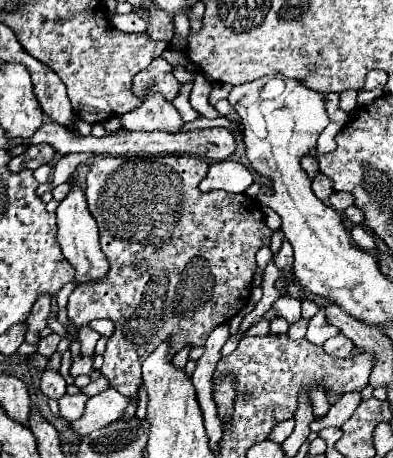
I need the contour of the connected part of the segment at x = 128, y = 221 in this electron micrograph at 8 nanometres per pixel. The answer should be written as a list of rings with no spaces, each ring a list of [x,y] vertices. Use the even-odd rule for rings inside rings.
[[[179,155],[179,157],[101,157],[93,163],[89,175],[87,175],[87,189],[85,189],[85,199],[89,205],[89,213],[93,215],[93,219],[99,225],[99,243],[103,253],[107,255],[107,261],[111,265],[111,271],[107,275],[107,279],[103,279],[101,283],[91,283],[89,287],[77,287],[67,303],[67,317],[71,321],[73,327],[83,327],[93,319],[111,319],[115,323],[115,333],[109,337],[107,341],[107,351],[103,355],[103,367],[101,367],[101,375],[109,381],[109,387],[117,389],[121,395],[127,395],[133,399],[133,403],[125,409],[123,413],[123,421],[129,421],[137,413],[137,397],[139,397],[139,387],[142,384],[141,363],[165,341],[169,341],[169,355],[175,357],[183,347],[203,347],[209,333],[217,327],[227,323],[229,319],[233,319],[249,301],[249,289],[251,289],[251,281],[253,281],[253,271],[255,271],[255,253],[269,243],[271,237],[271,229],[263,223],[263,213],[259,209],[259,203],[247,195],[235,195],[235,193],[227,193],[223,190],[213,190],[209,193],[201,193],[199,191],[199,181],[201,181],[201,167],[209,167],[205,161],[191,157],[191,155]]]

